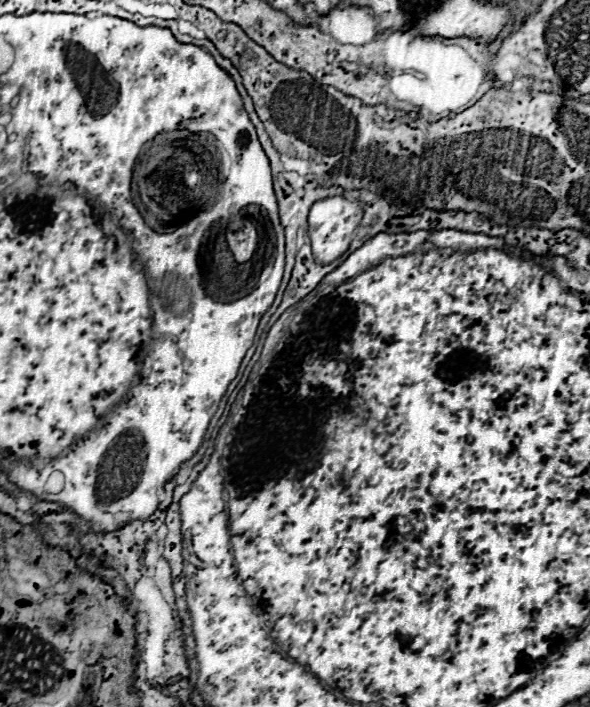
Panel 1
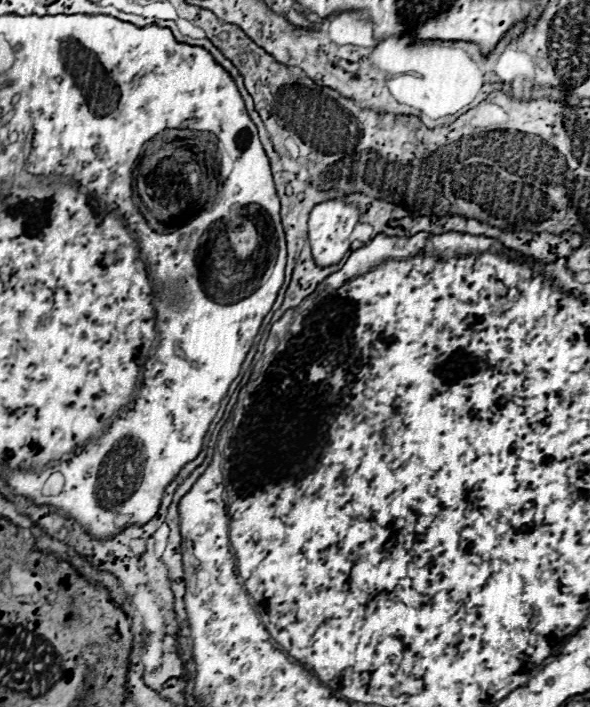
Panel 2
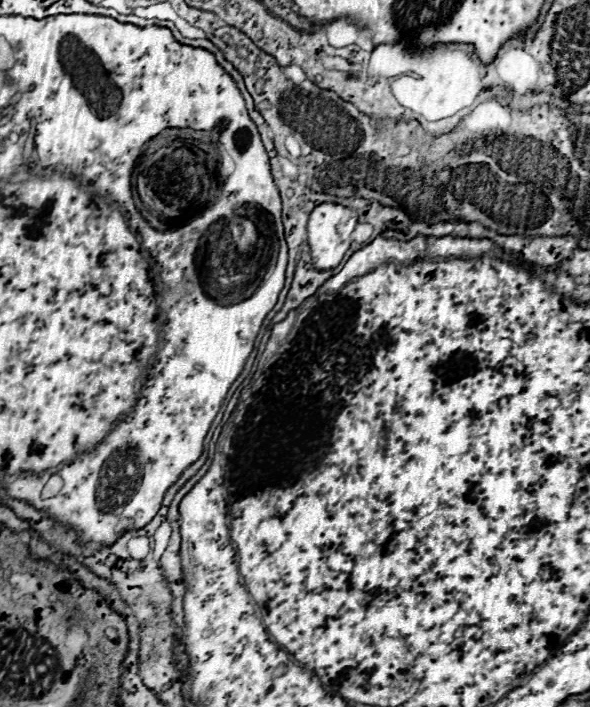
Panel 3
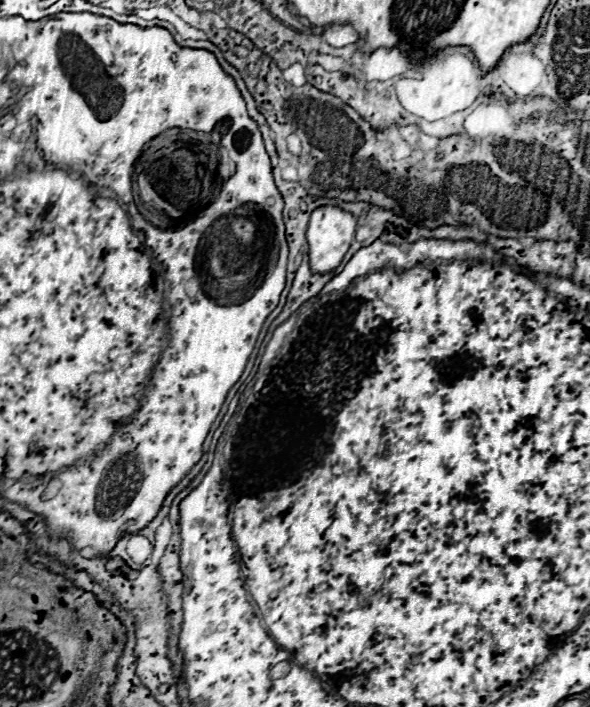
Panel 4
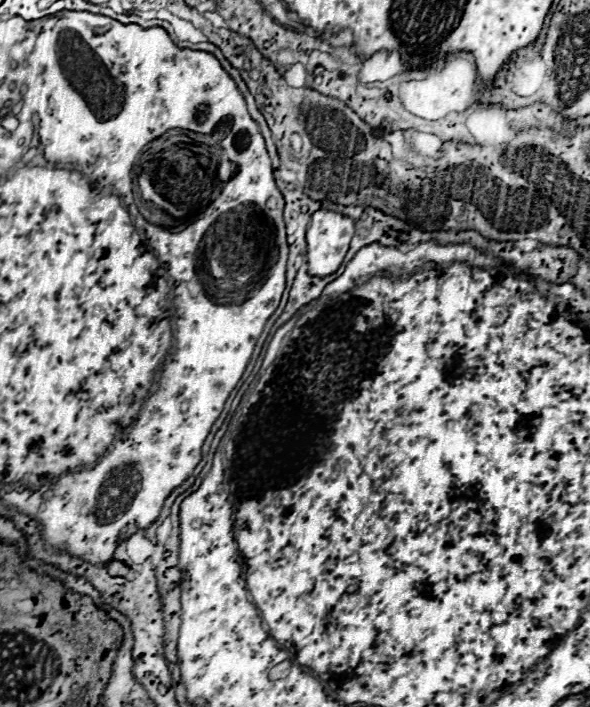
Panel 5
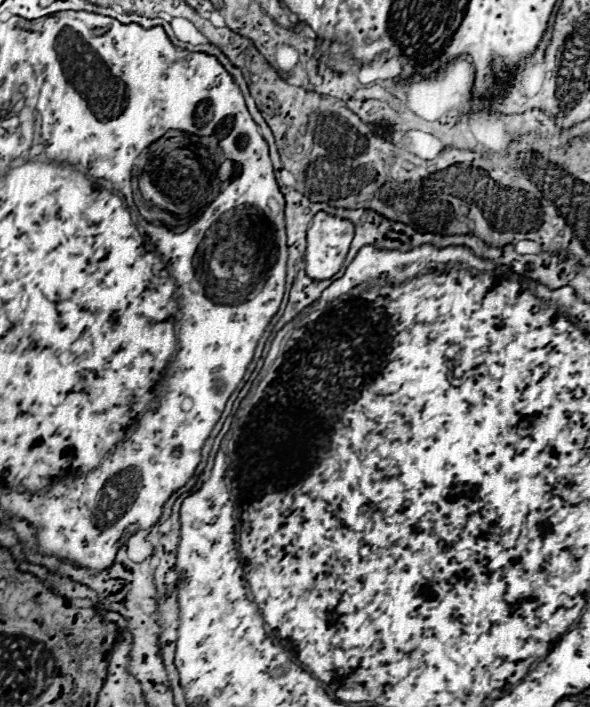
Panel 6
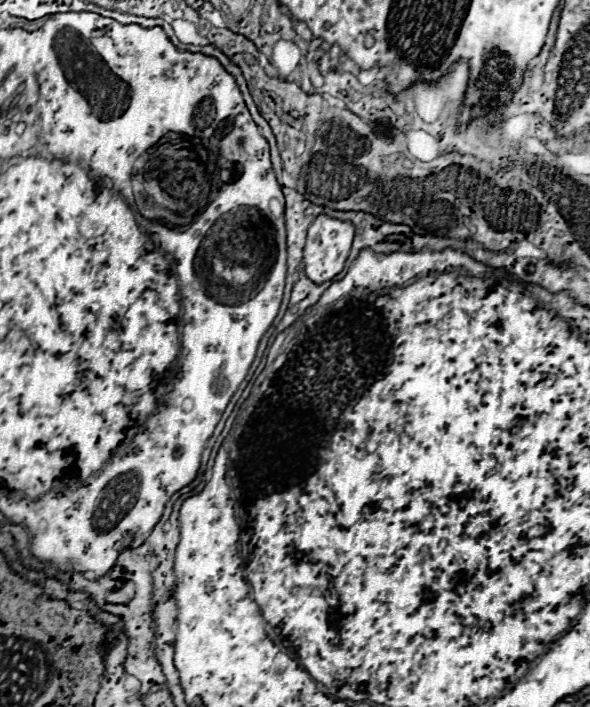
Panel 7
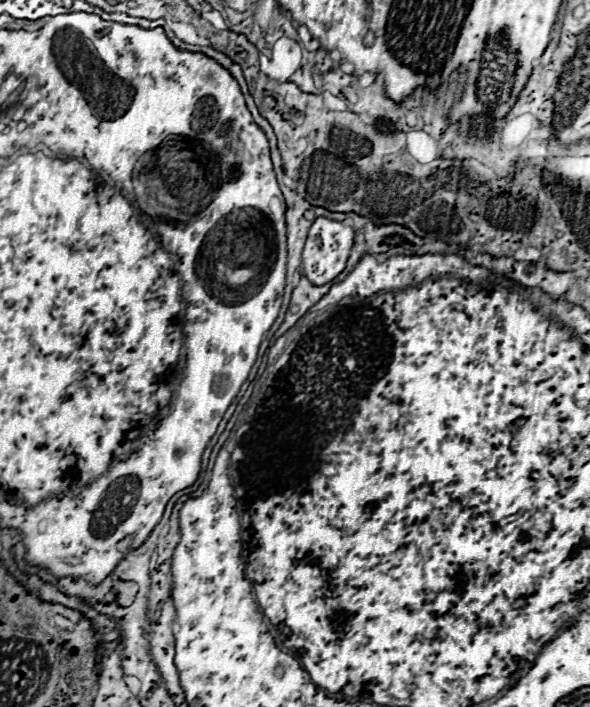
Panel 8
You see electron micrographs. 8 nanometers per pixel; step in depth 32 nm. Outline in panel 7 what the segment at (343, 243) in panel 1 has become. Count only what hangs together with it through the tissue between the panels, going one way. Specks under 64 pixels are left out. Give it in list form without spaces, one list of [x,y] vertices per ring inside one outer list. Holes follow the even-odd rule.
[[[320,214],[308,230],[304,246],[304,274],[322,284],[342,272],[354,238],[354,226]]]

